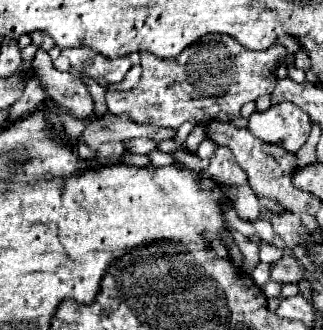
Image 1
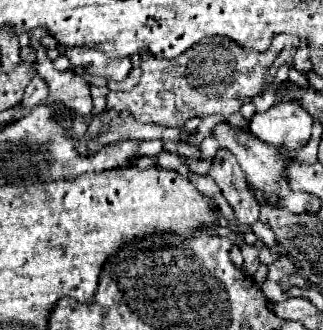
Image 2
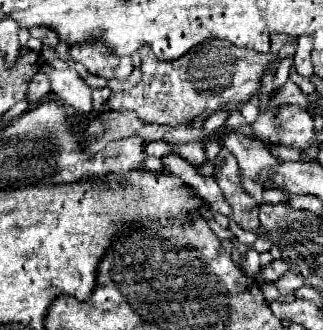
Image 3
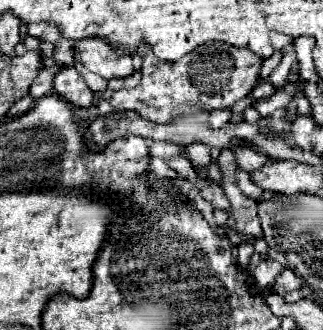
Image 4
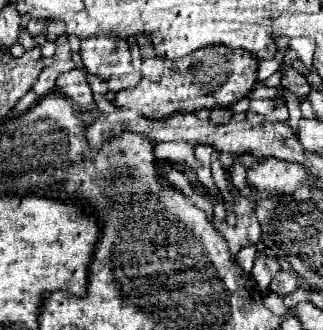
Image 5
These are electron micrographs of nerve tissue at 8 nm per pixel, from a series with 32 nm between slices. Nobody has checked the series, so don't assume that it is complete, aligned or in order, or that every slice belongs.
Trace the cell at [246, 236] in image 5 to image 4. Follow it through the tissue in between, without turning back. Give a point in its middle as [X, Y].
[245, 209]

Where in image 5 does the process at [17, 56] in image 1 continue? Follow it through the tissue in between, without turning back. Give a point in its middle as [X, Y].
[9, 22]

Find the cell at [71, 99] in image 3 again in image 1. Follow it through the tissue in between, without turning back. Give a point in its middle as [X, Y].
[66, 90]

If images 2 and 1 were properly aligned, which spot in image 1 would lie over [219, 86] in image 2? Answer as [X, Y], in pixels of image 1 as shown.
[219, 86]

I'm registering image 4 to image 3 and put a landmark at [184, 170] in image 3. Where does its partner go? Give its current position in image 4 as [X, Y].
[184, 170]

